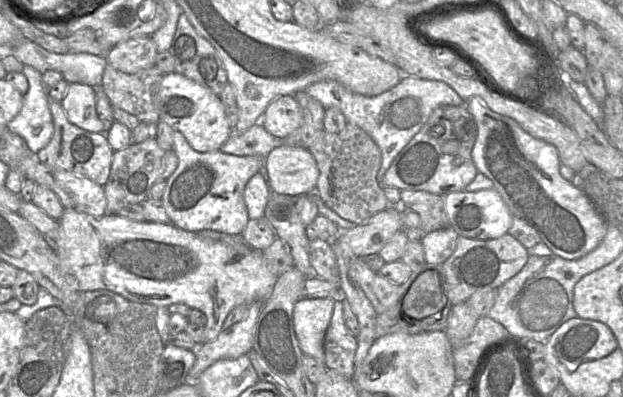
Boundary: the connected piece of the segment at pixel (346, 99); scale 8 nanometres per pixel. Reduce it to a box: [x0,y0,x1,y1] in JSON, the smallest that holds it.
[305,75,464,178]

